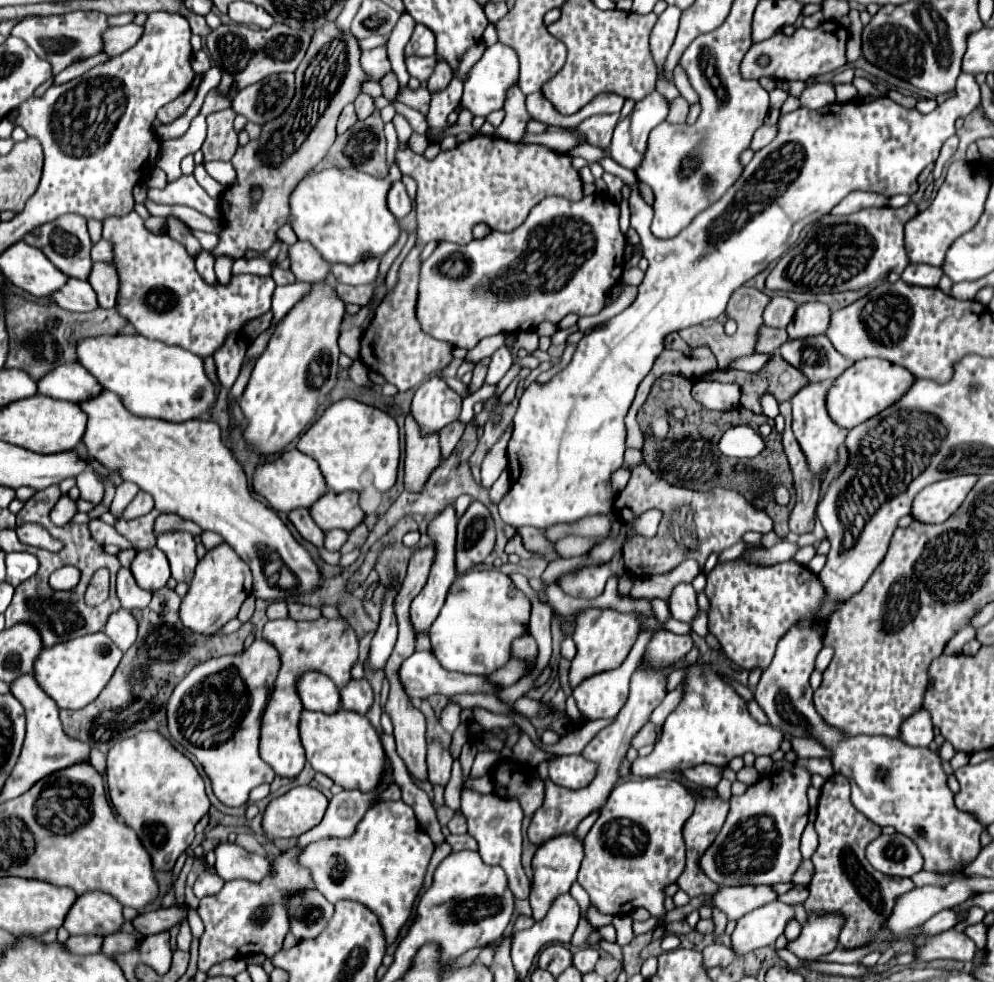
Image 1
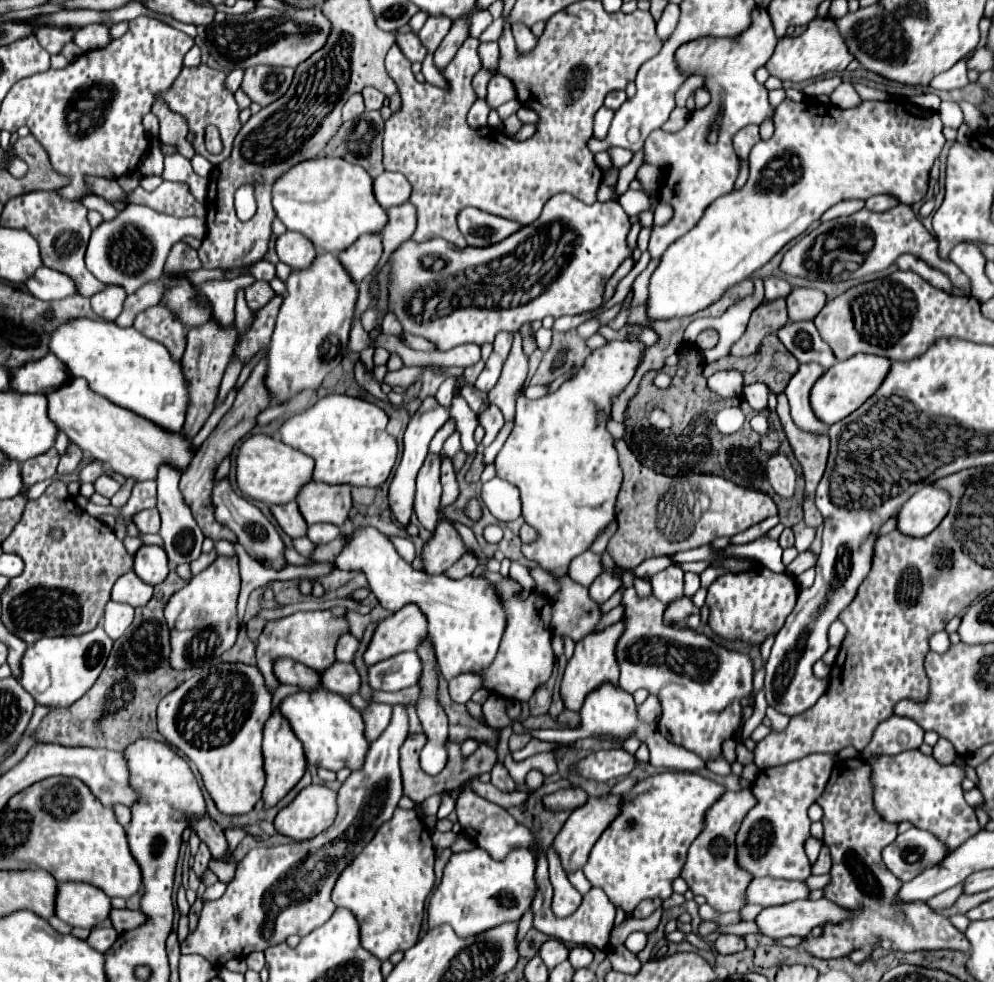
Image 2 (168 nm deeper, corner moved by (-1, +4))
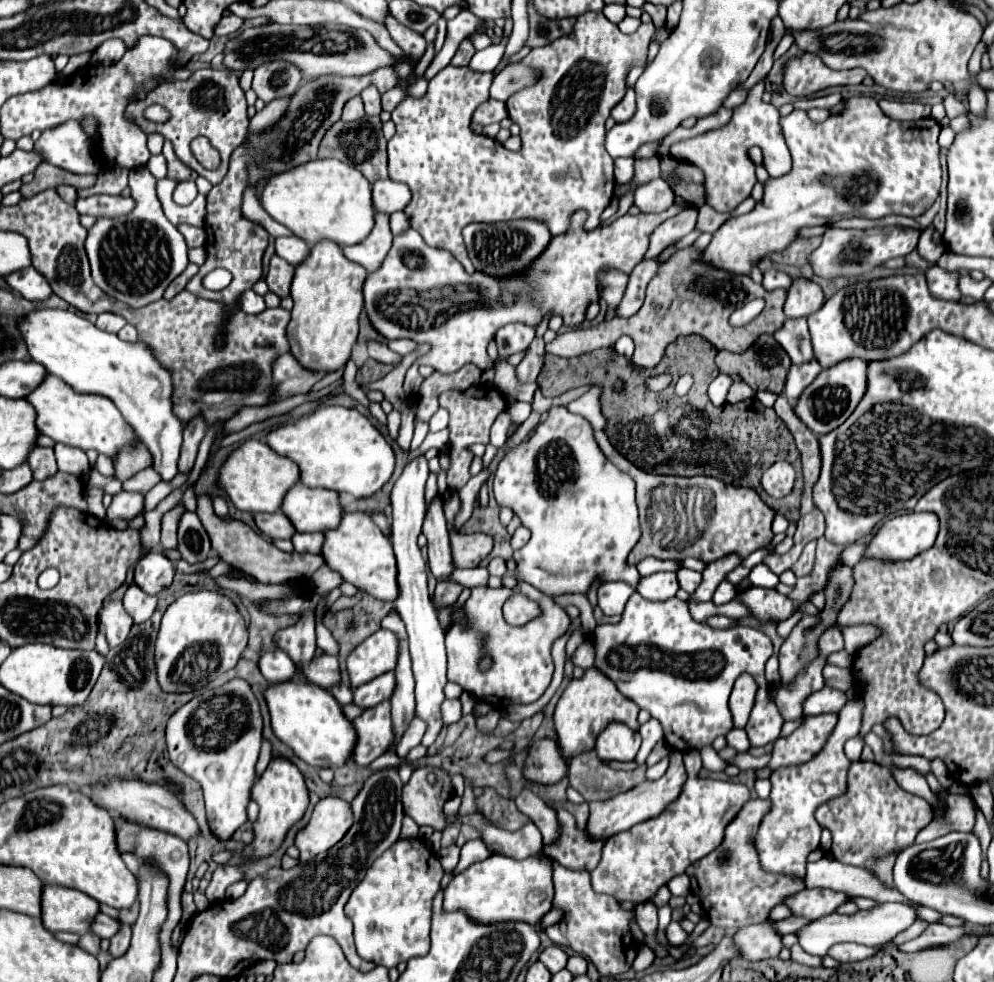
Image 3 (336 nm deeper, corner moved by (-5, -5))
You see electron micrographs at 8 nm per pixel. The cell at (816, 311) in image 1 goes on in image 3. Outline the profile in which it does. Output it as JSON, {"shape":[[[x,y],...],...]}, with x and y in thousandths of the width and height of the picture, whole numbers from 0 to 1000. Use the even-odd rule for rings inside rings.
{"shape":[[[801,283],[793,293],[789,320],[793,324],[813,324],[827,310],[829,310],[827,293],[813,283]]]}

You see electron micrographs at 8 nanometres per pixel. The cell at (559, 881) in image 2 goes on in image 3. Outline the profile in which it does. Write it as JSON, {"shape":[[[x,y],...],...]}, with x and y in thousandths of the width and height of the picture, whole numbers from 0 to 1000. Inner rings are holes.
{"shape":[[[527,802],[519,811],[519,821],[525,829],[529,829],[541,841],[541,845],[547,851],[547,859],[555,859],[561,853],[559,827],[543,811],[539,811],[535,804]]]}

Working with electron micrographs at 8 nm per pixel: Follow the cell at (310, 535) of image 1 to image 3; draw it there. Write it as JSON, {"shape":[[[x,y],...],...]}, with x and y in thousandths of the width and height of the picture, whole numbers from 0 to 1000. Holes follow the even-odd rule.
{"shape":[[[260,521],[260,523],[256,523],[256,532],[258,532],[260,540],[274,550],[278,550],[278,548],[292,550],[294,544],[298,542],[296,536],[292,536],[292,530],[284,521],[274,521],[274,523]]]}

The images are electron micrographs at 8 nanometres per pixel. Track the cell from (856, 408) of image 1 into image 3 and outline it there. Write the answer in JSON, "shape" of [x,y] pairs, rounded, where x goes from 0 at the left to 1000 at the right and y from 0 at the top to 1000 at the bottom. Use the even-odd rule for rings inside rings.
{"shape":[[[851,365],[843,373],[829,375],[823,385],[805,401],[803,411],[799,411],[799,422],[821,442],[833,442],[843,436],[863,413],[871,399],[871,369],[865,365]]]}

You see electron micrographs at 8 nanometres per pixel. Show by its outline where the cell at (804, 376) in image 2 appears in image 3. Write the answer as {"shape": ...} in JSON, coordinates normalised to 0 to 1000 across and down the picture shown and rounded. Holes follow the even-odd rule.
{"shape":[[[819,367],[819,369],[811,369],[807,373],[795,373],[793,377],[793,385],[791,385],[791,393],[789,393],[789,403],[793,405],[795,411],[799,411],[803,407],[803,403],[807,401],[807,397],[825,381],[827,373]]]}

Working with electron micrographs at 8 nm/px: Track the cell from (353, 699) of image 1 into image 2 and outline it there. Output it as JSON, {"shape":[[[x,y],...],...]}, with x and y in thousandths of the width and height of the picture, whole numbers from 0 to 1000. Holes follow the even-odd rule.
{"shape":[[[338,673],[334,679],[324,683],[324,698],[326,702],[352,712],[356,706],[362,704],[362,687],[354,675]]]}

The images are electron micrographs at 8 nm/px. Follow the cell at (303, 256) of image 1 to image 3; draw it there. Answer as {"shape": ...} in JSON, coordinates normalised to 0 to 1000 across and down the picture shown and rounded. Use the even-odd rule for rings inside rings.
{"shape":[[[300,240],[278,242],[278,259],[296,271],[300,271],[300,267],[304,267],[310,261],[310,257],[312,253]]]}

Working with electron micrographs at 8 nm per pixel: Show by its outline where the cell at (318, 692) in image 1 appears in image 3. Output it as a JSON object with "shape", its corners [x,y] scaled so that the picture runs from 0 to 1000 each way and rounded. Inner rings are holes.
{"shape":[[[264,662],[260,680],[270,695],[288,695],[298,686],[298,678],[284,662]]]}

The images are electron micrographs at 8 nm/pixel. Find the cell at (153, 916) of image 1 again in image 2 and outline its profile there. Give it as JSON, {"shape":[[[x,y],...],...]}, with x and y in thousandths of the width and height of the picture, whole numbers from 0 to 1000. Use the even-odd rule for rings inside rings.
{"shape":[[[113,926],[111,936],[113,936],[113,942],[119,950],[125,950],[129,946],[137,946],[147,940],[147,932],[143,928],[131,928],[131,926]]]}

